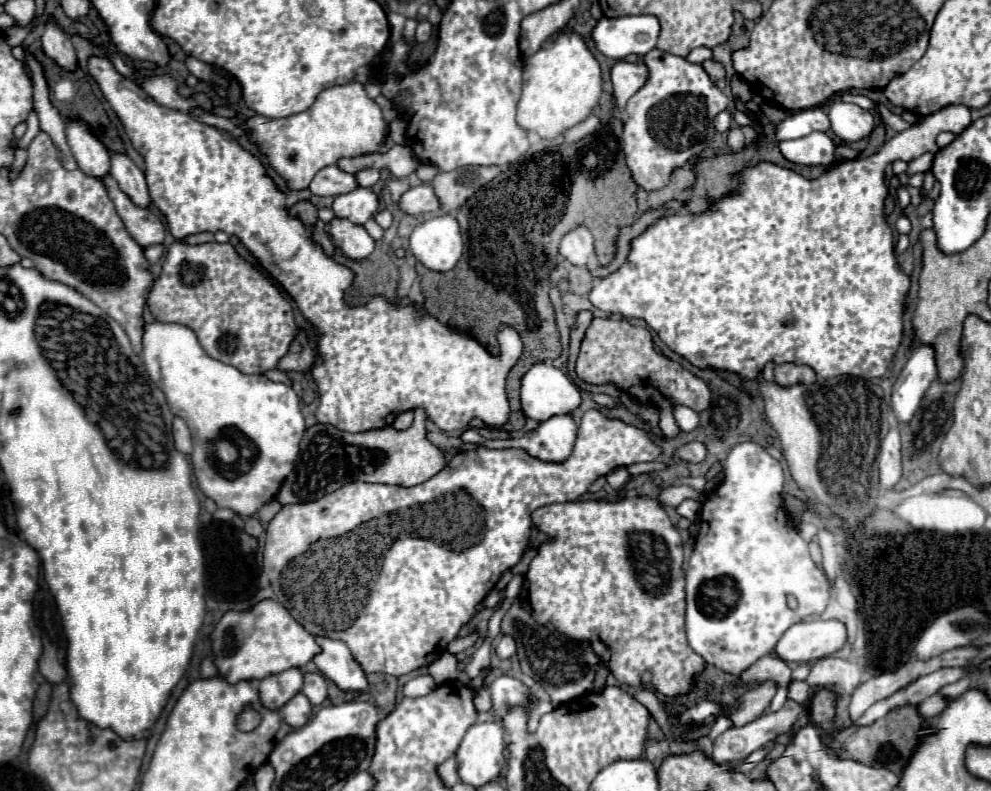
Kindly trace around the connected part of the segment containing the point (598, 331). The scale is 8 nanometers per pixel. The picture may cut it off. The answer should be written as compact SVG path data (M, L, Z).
M595 317L581 341L581 351L575 363L577 375L585 383L593 385L615 385L617 389L625 391L639 403L651 403L659 409L659 427L667 437L677 437L681 429L675 423L673 407L685 405L695 413L701 413L709 407L711 393L703 379L695 377L679 363L673 363L669 357L655 353L651 333L645 327L631 325L629 321L621 319L599 319Z

